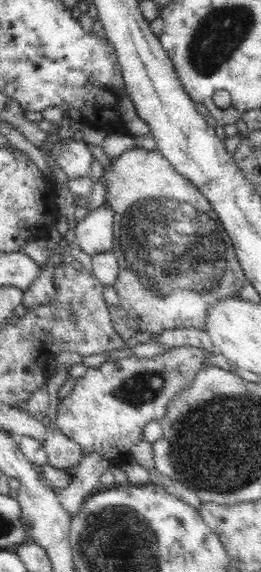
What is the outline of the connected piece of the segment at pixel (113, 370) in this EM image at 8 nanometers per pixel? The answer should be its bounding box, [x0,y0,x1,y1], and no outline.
[52,346,210,464]

